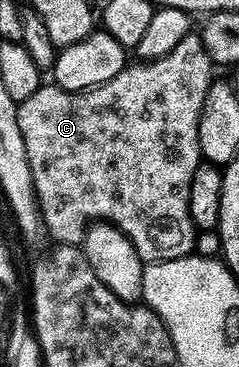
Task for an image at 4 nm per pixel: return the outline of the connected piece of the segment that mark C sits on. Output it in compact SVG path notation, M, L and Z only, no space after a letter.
M189 33L186 37L182 37L182 41L178 41L178 45L170 53L157 59L129 62L117 75L110 77L110 81L106 81L102 85L91 87L85 91L67 91L55 85L49 85L49 87L42 85L34 94L26 97L26 101L18 104L16 108L18 129L22 129L22 141L26 141L26 157L30 161L30 173L34 177L40 215L43 217L47 236L51 236L55 244L64 243L77 246L83 242L86 230L90 225L95 221L101 221L110 223L125 233L145 264L174 260L193 252L198 232L193 225L189 211L190 182L194 181L194 169L198 169L198 165L202 162L198 145L198 125L206 101L206 93L214 82L212 71L214 72L214 64L206 53L199 34Z

